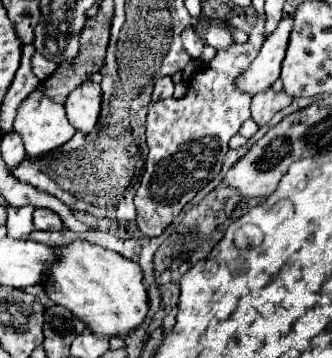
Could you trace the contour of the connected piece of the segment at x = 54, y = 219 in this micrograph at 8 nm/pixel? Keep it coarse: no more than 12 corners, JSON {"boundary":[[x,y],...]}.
{"boundary":[[37,208],[33,214],[35,230],[61,230],[59,214]]}

